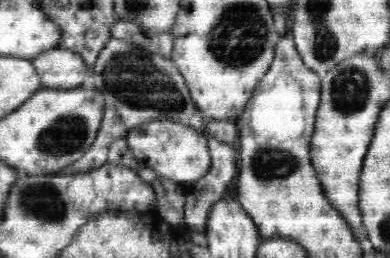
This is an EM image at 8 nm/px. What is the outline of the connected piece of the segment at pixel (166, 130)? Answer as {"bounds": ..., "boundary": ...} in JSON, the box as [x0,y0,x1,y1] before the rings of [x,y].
{"bounds":[124,120,211,185],"boundary":[[[150,120],[129,129],[124,138],[134,159],[148,169],[153,169],[158,176],[189,185],[209,173],[211,155],[208,140],[202,132],[192,126],[185,126],[172,120]]]}

